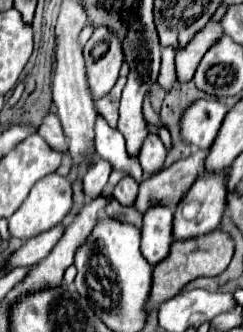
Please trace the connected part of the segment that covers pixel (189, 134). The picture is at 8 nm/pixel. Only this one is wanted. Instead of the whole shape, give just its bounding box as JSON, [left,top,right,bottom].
[179,96,227,150]

